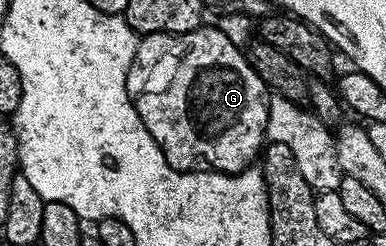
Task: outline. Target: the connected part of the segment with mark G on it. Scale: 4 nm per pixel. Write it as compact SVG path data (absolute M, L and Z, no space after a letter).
M210 25L180 35L162 31L142 36L127 74L127 92L145 129L149 129L153 141L165 153L165 161L178 171L210 169L236 175L256 162L264 146L269 106L267 86L257 77L241 47L225 32Z

